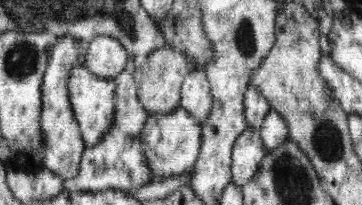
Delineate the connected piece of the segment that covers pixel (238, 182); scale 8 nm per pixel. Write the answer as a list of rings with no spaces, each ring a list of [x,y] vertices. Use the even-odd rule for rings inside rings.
[[[246,127],[246,130],[232,145],[231,174],[236,188],[242,188],[246,182],[252,181],[262,158],[266,155],[261,133]]]

